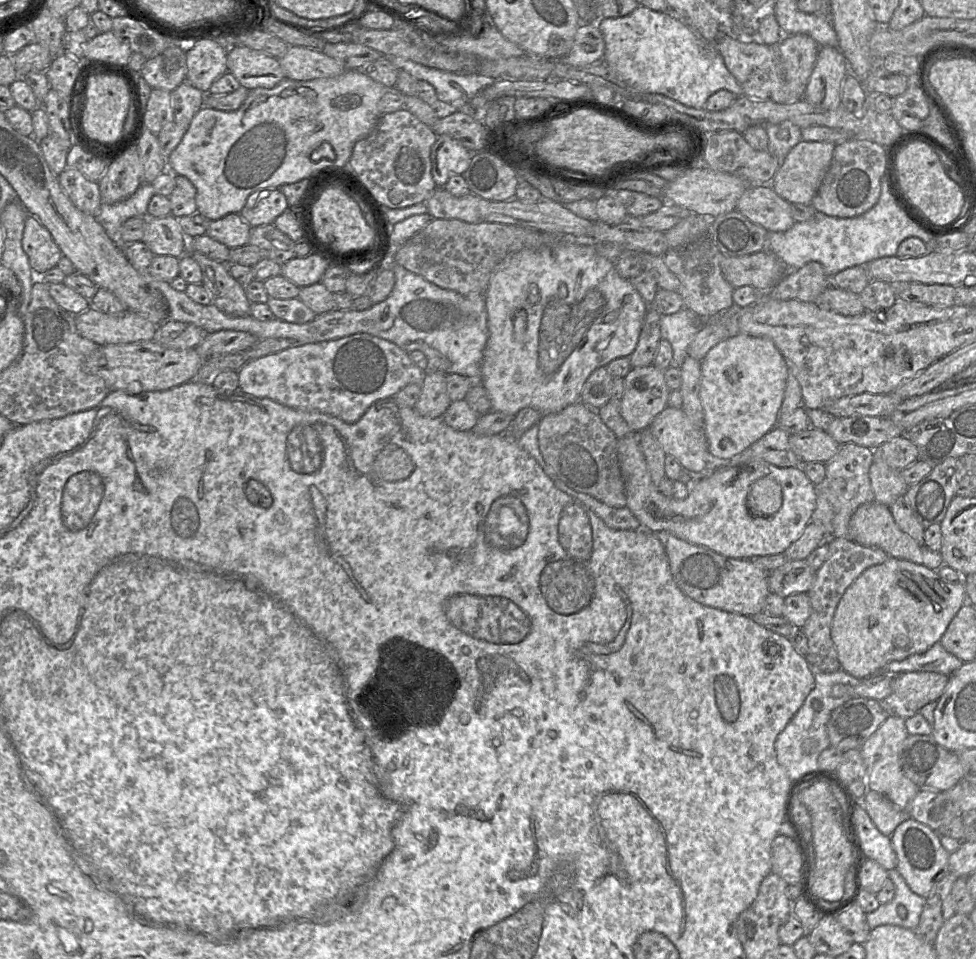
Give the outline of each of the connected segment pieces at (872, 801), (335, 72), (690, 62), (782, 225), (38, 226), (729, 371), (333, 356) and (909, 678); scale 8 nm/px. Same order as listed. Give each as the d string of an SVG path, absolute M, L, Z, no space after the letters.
M868 789L861 799L861 806L867 812L877 829L891 837L896 827L906 819L906 811L901 810L883 794Z
M291 46L278 61L285 78L298 81L336 77L346 71L343 65L321 50L301 46Z
M639 5L626 16L602 19L599 30L605 42L604 62L627 84L639 91L663 94L685 106L698 109L704 109L709 96L718 90L728 90L735 96L742 94L739 83L715 48L715 42L707 42L702 37L697 37L671 12L658 12Z
M770 184L749 186L740 197L736 210L768 232L784 232L795 223L790 203L781 198Z
M31 215L25 220L22 247L36 278L37 275L57 266L63 256L48 229L37 217Z
M739 333L709 350L701 361L699 395L712 461L729 461L777 425L787 374L787 363L769 338Z
M367 333L304 345L293 345L247 362L238 373L239 391L269 398L291 408L318 411L354 423L376 401L395 396L411 383L422 384L427 371L414 364L409 353L395 343Z
M905 672L894 676L892 693L882 701L888 715L907 719L926 704L938 701L950 676L935 672Z

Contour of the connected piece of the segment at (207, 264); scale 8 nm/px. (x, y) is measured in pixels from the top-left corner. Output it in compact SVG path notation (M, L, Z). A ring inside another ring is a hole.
M197 251L190 253L201 268L201 284L208 291L211 303L230 316L249 315L251 302L244 286L229 273L229 264L208 258Z

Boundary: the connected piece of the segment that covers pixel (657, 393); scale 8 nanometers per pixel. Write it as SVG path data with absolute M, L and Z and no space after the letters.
M653 364L630 369L624 377L620 412L633 432L650 426L654 418L668 406L670 392L664 371Z

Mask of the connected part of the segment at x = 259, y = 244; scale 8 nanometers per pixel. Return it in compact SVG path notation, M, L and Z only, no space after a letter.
M274 224L251 227L248 244L255 246L262 254L279 264L295 257L295 245L288 235L278 230Z

